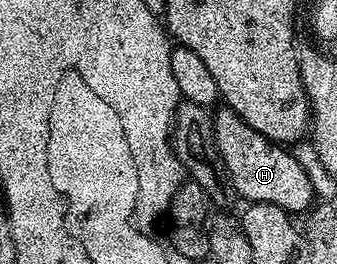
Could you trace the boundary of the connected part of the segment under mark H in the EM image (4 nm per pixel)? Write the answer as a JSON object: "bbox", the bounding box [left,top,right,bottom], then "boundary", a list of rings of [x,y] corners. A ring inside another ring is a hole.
{"bbox":[212,106,314,214],"boundary":[[[227,106],[215,109],[212,129],[216,139],[216,153],[224,163],[231,191],[235,195],[237,192],[244,202],[273,204],[289,214],[304,214],[313,207],[314,195],[310,179],[302,166],[295,161],[291,151],[272,143],[262,134],[258,134],[258,130],[246,126],[246,122],[242,122],[242,118],[238,118],[238,114],[234,114],[234,110]]]}

